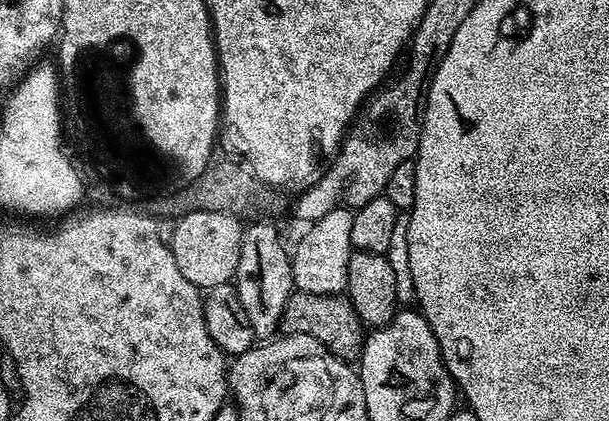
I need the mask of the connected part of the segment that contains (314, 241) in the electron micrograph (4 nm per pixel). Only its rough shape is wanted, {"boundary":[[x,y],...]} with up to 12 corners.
{"boundary":[[339,207],[292,246],[302,293],[338,295],[349,284],[353,213]]}

